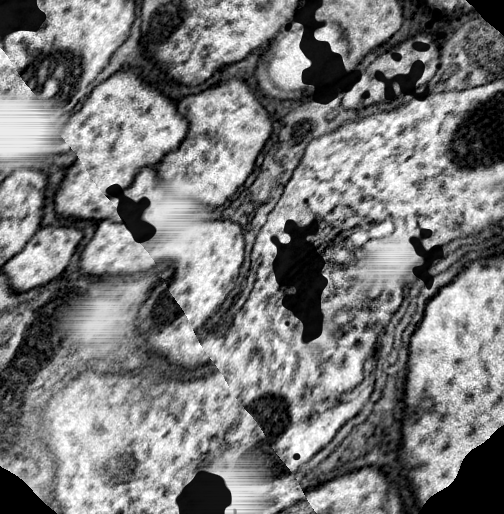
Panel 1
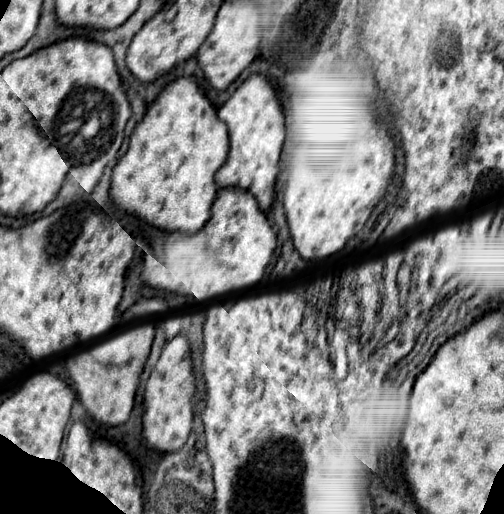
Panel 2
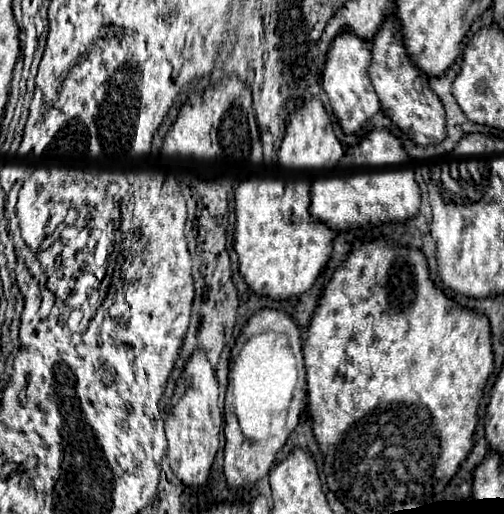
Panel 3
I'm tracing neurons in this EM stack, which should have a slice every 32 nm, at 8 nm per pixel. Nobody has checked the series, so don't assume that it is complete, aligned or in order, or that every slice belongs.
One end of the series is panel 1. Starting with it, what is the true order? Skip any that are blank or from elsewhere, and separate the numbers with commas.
1, 2, 3

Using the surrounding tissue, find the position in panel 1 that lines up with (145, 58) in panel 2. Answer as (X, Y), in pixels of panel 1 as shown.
(23, 186)

